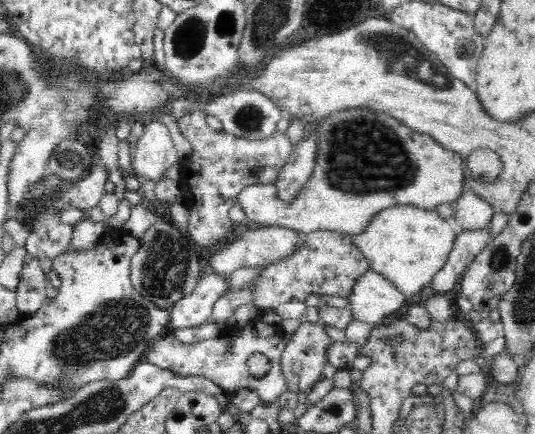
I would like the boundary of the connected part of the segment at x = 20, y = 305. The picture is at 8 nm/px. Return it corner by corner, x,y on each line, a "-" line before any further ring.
32,254
25,255
17,290
17,311
19,316
28,317
39,311
47,299
45,287
47,275
39,261

